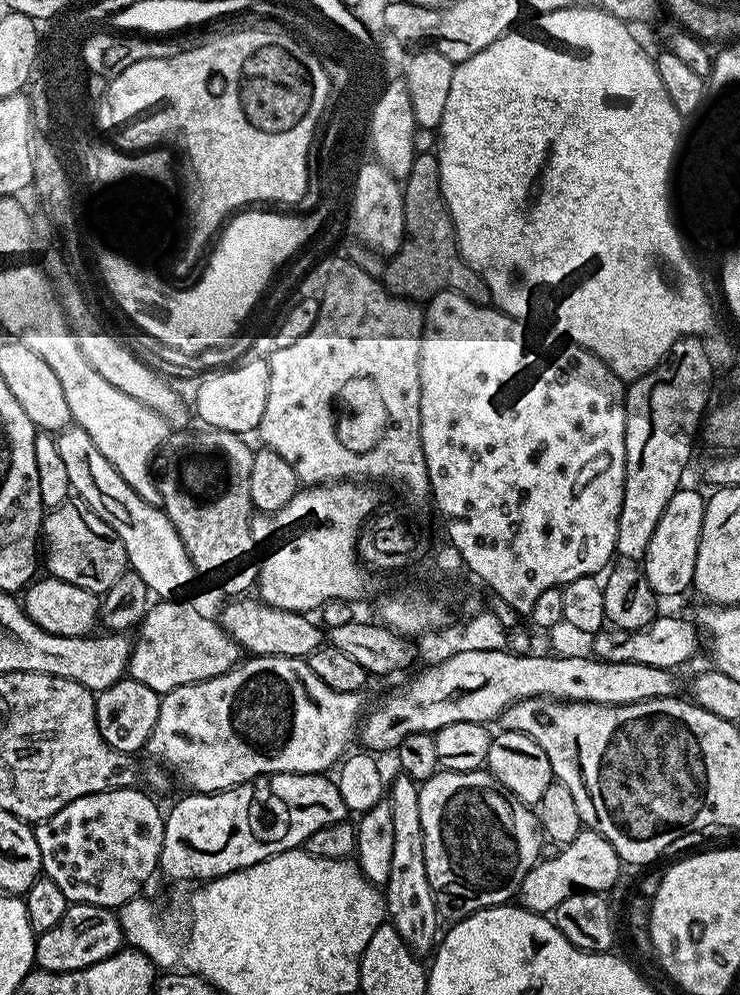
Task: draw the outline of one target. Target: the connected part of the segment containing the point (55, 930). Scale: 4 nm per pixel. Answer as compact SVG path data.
M69 903L62 922L37 935L35 967L42 972L77 972L121 951L125 947L126 938L116 915L110 908Z

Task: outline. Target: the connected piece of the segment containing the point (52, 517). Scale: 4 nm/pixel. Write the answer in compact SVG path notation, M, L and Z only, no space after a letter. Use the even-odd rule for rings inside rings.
M69 498L45 515L42 525L43 543L48 543L48 568L55 579L82 586L103 594L124 572L129 571L128 555L114 530L85 504Z

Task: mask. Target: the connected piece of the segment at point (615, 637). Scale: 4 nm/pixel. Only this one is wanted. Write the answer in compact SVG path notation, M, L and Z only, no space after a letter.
M657 615L645 628L627 632L621 628L605 627L591 637L591 655L597 660L610 662L630 662L631 664L645 664L655 668L676 670L679 664L684 664L696 652L700 640L696 637L698 628L688 620L679 620L676 616Z

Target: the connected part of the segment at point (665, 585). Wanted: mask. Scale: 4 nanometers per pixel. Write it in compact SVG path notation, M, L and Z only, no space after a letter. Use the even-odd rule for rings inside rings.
M684 486L674 494L674 498L670 498L670 502L666 502L666 510L662 510L658 526L654 526L650 546L646 546L642 561L644 577L647 578L653 593L661 597L676 596L679 592L692 588L694 558L698 554L698 538L702 534L704 501L703 495L699 496L694 489Z

